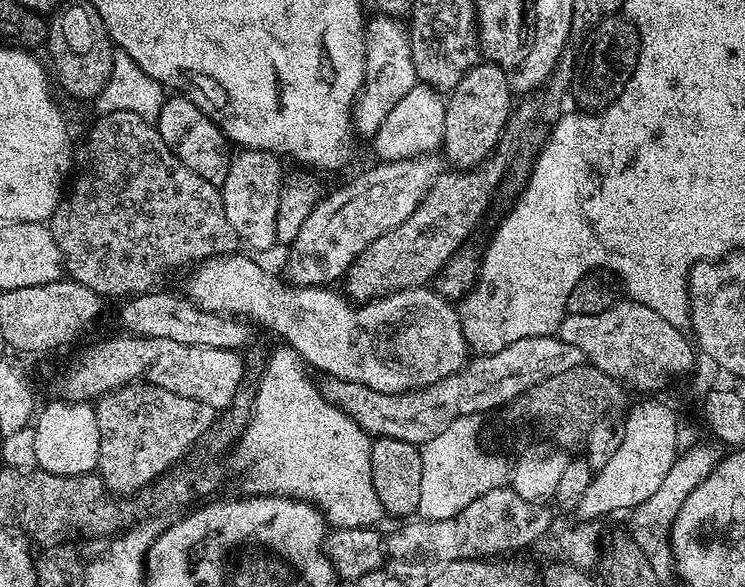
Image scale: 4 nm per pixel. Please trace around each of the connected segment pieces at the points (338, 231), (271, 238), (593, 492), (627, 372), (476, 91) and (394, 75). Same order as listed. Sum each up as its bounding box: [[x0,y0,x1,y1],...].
[[287,154,442,288],[222,151,282,253],[575,402,678,522],[558,298,697,392],[442,62,514,170],[352,15,418,137]]

